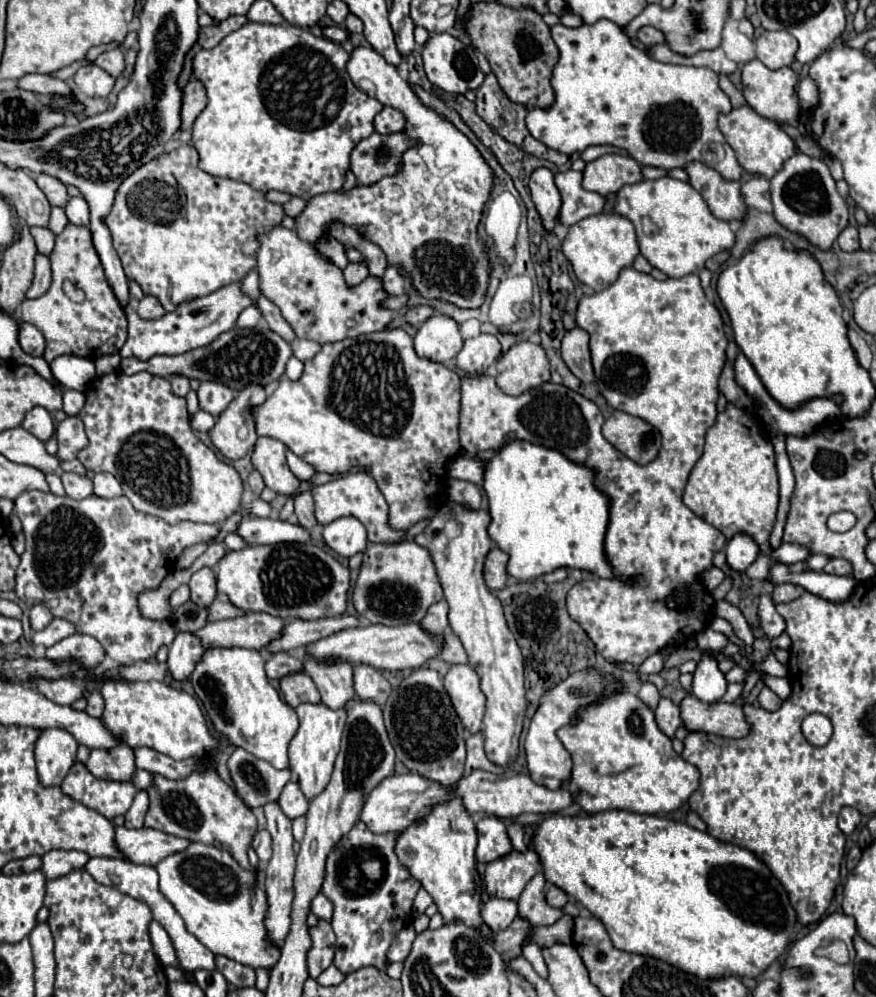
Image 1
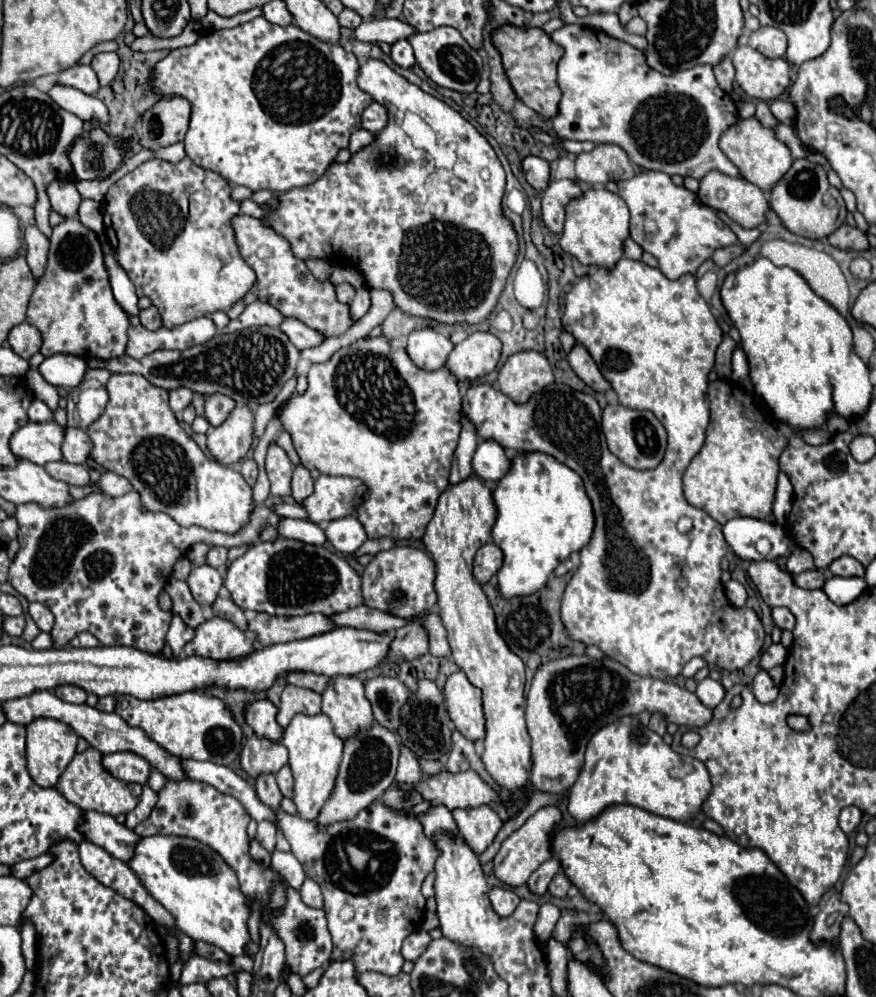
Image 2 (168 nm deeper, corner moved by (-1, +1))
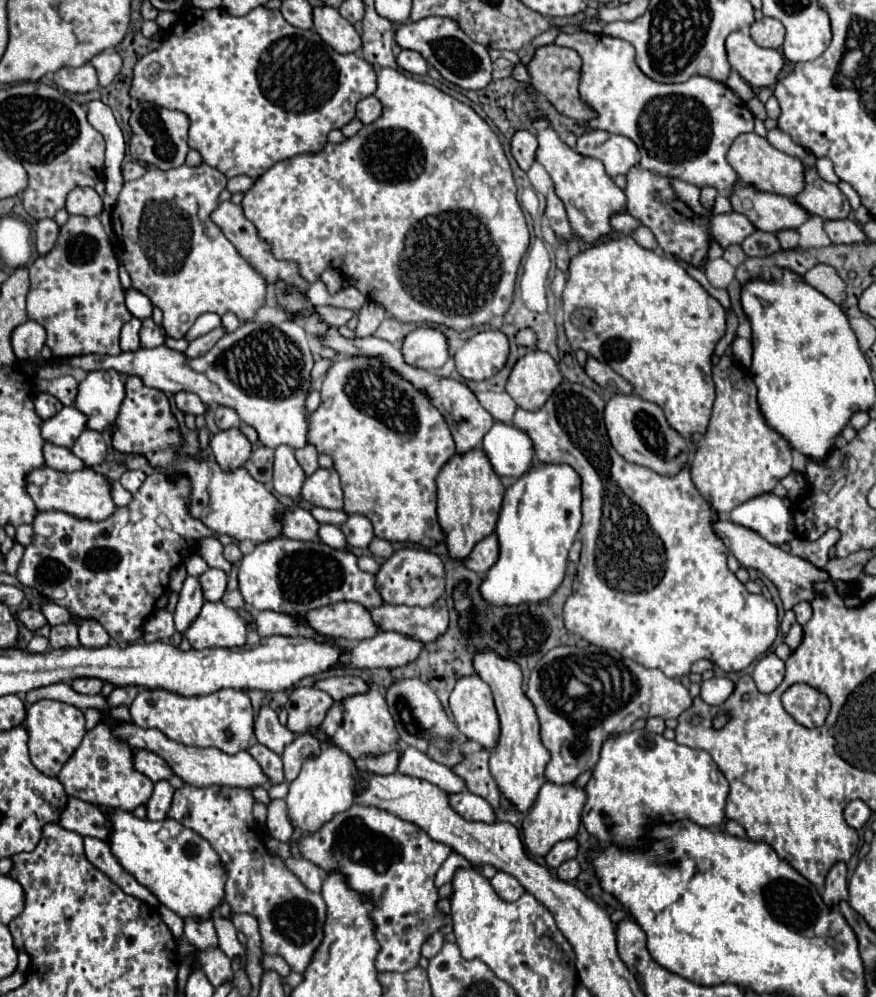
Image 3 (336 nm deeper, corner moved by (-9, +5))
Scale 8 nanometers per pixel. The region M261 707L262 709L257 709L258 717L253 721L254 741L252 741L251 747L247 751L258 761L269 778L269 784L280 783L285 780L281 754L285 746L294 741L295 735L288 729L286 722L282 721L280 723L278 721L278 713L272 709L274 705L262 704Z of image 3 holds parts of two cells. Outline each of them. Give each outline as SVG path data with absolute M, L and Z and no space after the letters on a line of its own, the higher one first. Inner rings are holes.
M262 704L261 707L257 709L258 717L253 721L254 741L282 754L285 746L294 741L295 735L286 722L278 721L278 713L272 709L274 705Z
M252 741L251 747L247 751L258 761L269 778L269 784L280 783L285 780L281 754L275 753L272 749L268 749L256 741Z

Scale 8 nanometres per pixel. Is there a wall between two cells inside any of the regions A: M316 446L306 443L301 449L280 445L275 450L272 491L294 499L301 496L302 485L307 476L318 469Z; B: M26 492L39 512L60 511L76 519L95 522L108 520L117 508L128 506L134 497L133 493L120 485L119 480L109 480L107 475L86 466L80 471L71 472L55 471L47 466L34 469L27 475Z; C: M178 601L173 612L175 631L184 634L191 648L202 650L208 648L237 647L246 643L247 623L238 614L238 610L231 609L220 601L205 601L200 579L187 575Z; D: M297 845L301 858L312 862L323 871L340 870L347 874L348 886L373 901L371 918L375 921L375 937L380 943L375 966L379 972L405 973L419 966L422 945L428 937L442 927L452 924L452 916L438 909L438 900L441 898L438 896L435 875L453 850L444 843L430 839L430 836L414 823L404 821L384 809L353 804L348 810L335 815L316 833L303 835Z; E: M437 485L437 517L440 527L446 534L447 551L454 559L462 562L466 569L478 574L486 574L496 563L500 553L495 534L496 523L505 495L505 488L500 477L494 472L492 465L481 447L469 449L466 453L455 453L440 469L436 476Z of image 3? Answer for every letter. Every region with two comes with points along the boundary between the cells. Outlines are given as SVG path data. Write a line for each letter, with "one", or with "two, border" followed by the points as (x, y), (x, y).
A: two, border (294, 449), (293, 456), (306, 476)
B: two, border (111, 480), (111, 497), (117, 507)
C: two, border (205, 601), (200, 606), (199, 612), (183, 631), (184, 633)
D: one
E: two, border (494, 532), (480, 539), (460, 561)

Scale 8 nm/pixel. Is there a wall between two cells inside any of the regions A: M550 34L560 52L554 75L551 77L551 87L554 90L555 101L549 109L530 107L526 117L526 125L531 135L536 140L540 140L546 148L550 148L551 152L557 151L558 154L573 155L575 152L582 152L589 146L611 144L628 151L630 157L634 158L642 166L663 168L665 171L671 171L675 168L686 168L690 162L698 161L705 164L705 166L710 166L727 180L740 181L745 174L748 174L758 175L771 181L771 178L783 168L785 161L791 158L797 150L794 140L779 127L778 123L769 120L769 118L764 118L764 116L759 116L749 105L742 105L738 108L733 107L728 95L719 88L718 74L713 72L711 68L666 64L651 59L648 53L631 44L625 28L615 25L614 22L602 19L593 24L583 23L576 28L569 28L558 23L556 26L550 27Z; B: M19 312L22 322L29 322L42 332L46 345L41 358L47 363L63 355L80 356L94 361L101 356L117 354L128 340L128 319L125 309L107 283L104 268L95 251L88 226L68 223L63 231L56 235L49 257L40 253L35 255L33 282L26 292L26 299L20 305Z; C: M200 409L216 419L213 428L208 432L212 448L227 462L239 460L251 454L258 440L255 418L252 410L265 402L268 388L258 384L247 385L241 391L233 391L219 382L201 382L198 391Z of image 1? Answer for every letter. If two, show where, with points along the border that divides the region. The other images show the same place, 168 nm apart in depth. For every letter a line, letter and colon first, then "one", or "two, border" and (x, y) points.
A: two, border (733, 107), (717, 117), (717, 127), (745, 173)
B: two, border (49, 257), (50, 285), (41, 295), (26, 299)
C: two, border (237, 392), (226, 408), (215, 418)

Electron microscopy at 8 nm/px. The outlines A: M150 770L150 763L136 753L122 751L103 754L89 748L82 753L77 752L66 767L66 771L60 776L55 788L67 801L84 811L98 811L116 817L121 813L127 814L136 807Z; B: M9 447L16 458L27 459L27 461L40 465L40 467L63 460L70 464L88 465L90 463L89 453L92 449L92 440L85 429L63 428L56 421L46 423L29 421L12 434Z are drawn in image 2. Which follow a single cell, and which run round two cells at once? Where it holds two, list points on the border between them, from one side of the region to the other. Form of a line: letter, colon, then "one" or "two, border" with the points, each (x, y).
A: two, border (103, 754), (100, 757), (100, 763), (105, 770), (121, 780), (137, 782), (142, 786)
B: two, border (64, 428), (60, 446), (63, 459)

